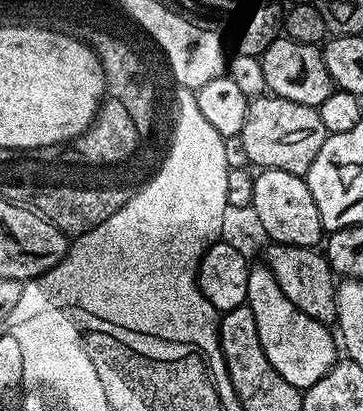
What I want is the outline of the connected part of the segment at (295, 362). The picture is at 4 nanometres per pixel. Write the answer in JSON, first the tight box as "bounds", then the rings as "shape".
{"bounds":[247,264,337,391],"shape":[[[252,264],[249,268],[247,305],[253,311],[253,319],[257,319],[257,335],[261,339],[261,347],[265,347],[265,359],[273,363],[273,371],[277,371],[285,383],[293,383],[293,387],[306,391],[336,365],[337,341],[332,330],[297,311],[297,307],[285,299],[285,291],[277,287],[277,279],[273,279],[266,264]]]}

